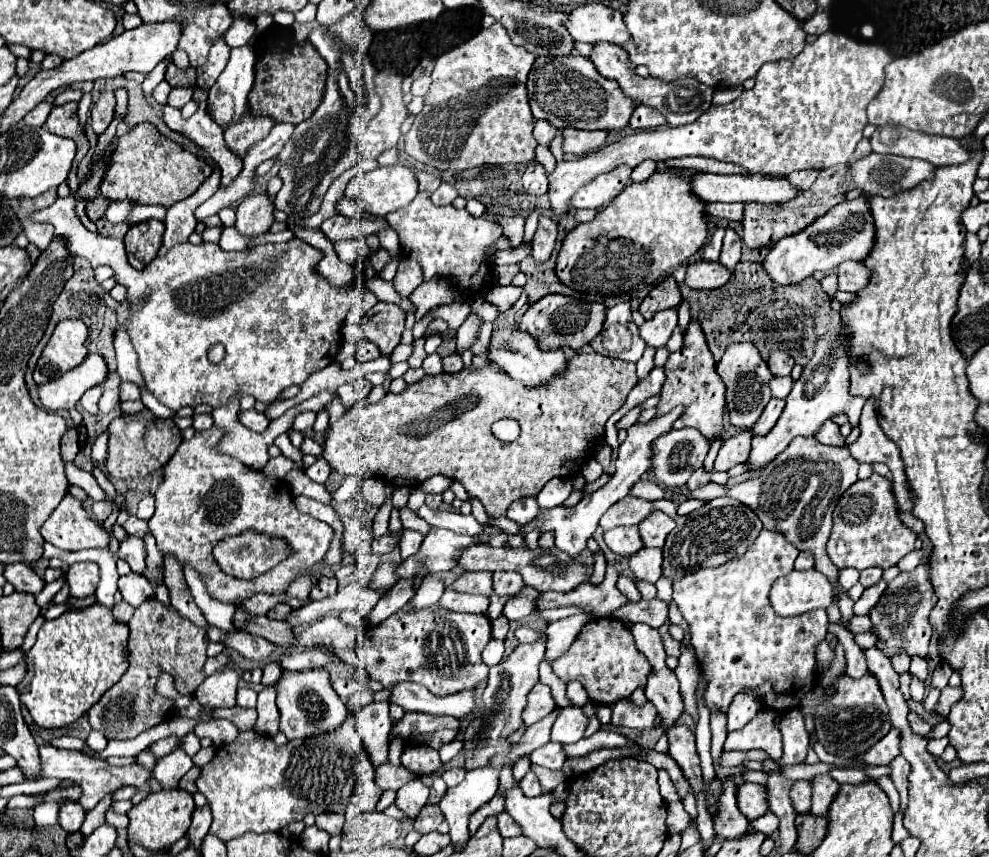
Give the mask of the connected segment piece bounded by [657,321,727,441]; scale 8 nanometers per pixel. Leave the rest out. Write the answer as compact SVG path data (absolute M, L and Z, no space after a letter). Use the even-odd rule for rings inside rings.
M691 321L687 331L685 331L685 343L679 351L671 353L667 363L665 363L665 383L659 393L659 403L657 403L657 417L669 413L673 407L685 407L683 415L673 423L673 429L683 429L683 427L695 427L701 431L703 437L713 441L723 433L723 417L727 413L727 403L725 403L725 385L721 377L715 373L715 361L713 355L705 343L705 335L697 321Z

